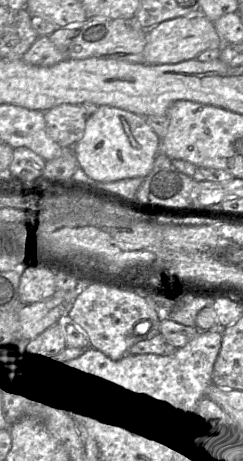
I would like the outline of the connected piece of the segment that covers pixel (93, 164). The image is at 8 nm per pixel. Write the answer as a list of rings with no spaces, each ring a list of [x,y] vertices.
[[[108,105],[98,107],[97,111],[87,118],[82,137],[72,147],[77,165],[89,178],[97,182],[113,182],[136,177],[145,178],[152,170],[155,158],[160,152],[160,139],[147,124],[146,117]]]

